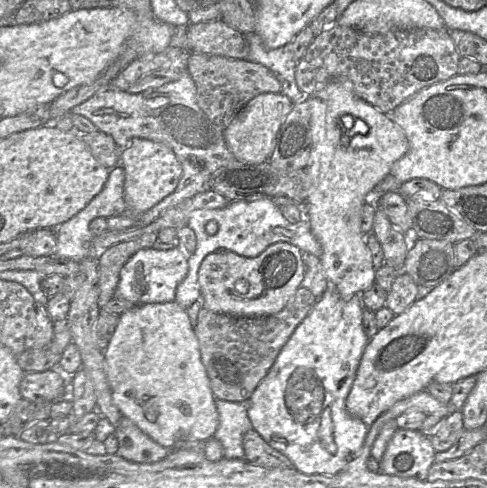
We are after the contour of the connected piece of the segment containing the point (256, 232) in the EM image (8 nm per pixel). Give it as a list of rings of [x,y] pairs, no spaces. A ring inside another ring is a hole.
[[[269,197],[250,201],[234,200],[223,208],[194,210],[188,215],[187,226],[195,233],[197,245],[195,251],[188,256],[187,274],[176,287],[174,301],[184,309],[201,298],[198,270],[207,254],[229,250],[241,256],[256,257],[269,245],[277,242],[288,242],[297,246],[302,252],[309,252],[309,244],[304,238],[308,237],[308,232],[312,237],[311,227],[306,218],[296,223],[288,222],[280,207]],[[209,221],[215,221],[218,225],[213,235],[209,235],[205,230],[205,225]]]

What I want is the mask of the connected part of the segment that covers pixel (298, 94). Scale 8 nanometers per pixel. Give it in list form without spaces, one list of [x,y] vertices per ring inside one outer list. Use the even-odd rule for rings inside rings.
[[[255,32],[245,34],[249,45],[247,59],[267,67],[281,84],[281,93],[285,94],[293,103],[302,101],[306,96],[299,89],[295,72],[299,62],[294,57],[291,45],[287,44],[280,48],[270,49],[266,47]]]

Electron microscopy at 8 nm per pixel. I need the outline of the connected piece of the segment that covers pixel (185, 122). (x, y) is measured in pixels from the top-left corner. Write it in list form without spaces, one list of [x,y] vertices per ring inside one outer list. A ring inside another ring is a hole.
[[[189,73],[174,82],[151,88],[140,93],[128,93],[115,88],[105,88],[70,111],[88,118],[99,131],[113,137],[120,149],[128,146],[133,138],[144,138],[168,145],[181,161],[182,175],[185,172],[184,158],[201,155],[205,164],[204,179],[219,167],[235,159],[229,150],[224,129],[214,124],[198,104],[197,88]]]

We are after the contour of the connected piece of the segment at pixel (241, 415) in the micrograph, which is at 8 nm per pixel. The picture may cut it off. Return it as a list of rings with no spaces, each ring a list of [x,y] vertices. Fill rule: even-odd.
[[[215,399],[219,415],[219,425],[214,434],[223,448],[223,457],[227,459],[244,459],[243,436],[252,429],[248,417],[249,399],[231,402]]]

